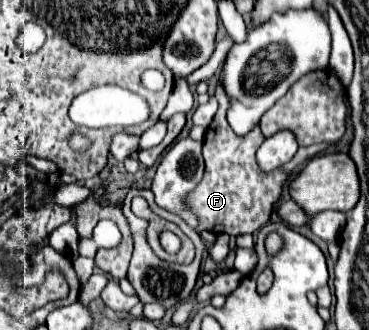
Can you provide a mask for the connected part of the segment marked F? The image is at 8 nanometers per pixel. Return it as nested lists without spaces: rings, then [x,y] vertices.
[[[218,85],[216,97],[220,103],[220,109],[210,123],[206,137],[204,137],[204,161],[206,161],[206,173],[202,183],[196,187],[196,191],[188,197],[192,209],[200,217],[200,229],[202,231],[212,231],[212,233],[228,233],[232,237],[238,237],[242,233],[254,233],[260,227],[264,227],[270,221],[272,209],[282,197],[282,189],[286,179],[292,175],[294,167],[298,167],[302,161],[318,155],[320,151],[328,149],[330,143],[322,145],[312,145],[312,147],[302,147],[296,157],[280,167],[280,171],[274,171],[272,175],[264,175],[258,165],[256,165],[256,150],[265,140],[260,135],[260,129],[250,131],[246,137],[238,137],[230,131],[228,121],[226,121],[226,107],[228,99],[224,95],[224,89]]]

